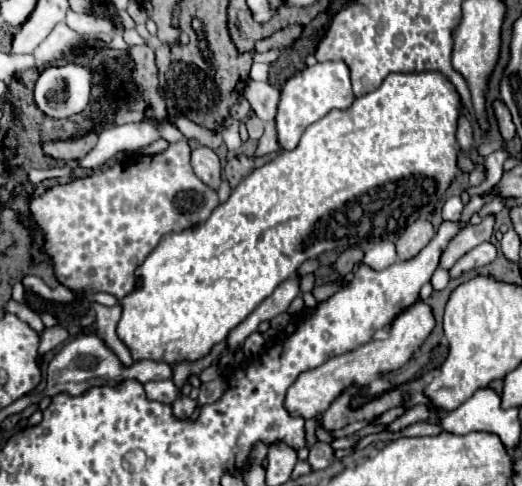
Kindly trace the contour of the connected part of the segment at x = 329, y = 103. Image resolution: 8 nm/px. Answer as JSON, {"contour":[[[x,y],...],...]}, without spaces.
{"contour":[[[324,61],[314,67],[306,67],[298,75],[290,77],[280,91],[280,105],[276,115],[278,143],[284,149],[294,149],[304,133],[304,129],[316,121],[320,121],[328,111],[350,107],[354,101],[352,83],[350,83],[350,67],[344,61]]]}

